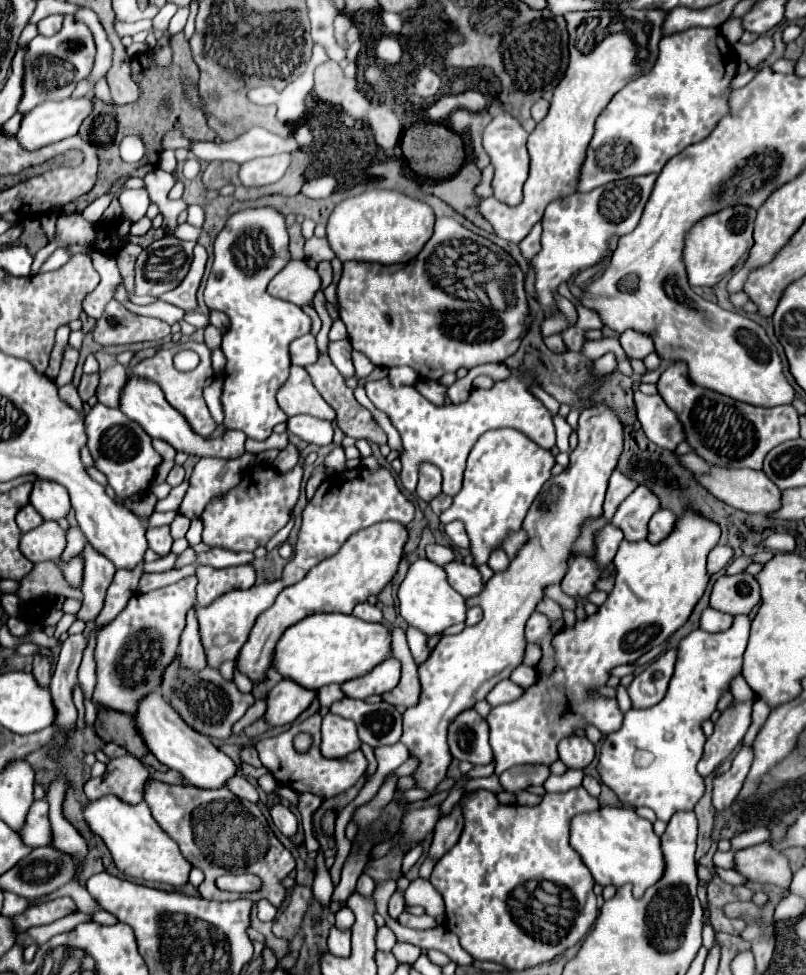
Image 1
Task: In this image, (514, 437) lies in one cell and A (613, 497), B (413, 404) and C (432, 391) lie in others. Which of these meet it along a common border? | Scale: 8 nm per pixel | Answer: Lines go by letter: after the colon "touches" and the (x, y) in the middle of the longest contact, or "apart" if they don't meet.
A: apart
B: touches (492, 429)
C: apart

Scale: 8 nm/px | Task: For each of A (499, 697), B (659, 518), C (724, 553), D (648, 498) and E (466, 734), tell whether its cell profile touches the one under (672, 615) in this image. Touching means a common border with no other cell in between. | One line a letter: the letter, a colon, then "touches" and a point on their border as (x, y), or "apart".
A: touches (510, 701)
B: touches (663, 539)
C: touches (706, 559)
D: touches (634, 541)
E: touches (489, 740)

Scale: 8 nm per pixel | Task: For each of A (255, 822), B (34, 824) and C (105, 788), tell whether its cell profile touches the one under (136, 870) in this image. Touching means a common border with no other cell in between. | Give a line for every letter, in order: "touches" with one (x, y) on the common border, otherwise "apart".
A: touches (167, 834)
B: apart
C: touches (117, 797)

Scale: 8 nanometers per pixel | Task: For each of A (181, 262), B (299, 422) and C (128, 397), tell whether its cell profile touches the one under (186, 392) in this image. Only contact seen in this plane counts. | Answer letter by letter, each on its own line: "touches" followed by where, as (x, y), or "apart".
A: apart
B: apart
C: touches (169, 402)

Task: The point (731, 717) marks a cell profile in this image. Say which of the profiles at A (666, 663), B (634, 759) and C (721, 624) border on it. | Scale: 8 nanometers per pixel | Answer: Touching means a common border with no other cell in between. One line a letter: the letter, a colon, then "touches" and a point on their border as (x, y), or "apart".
A: apart
B: touches (700, 759)
C: apart

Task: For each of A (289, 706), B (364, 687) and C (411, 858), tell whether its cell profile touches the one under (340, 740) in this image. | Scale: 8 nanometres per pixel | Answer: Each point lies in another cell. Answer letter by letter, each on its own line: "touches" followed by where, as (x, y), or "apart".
A: apart
B: apart
C: apart

